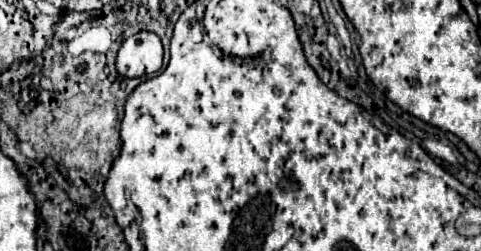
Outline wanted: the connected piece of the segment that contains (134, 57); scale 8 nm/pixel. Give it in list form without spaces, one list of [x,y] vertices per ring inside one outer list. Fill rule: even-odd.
[[[142,31],[123,41],[117,57],[116,69],[124,78],[140,78],[156,74],[162,66],[162,42],[156,34]]]

